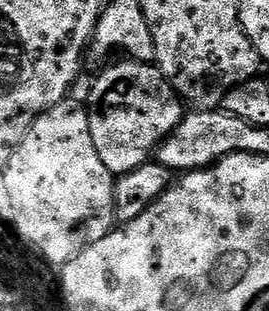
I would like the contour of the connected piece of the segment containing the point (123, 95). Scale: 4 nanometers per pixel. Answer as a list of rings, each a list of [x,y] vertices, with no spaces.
[[[131,58],[121,62],[125,63],[108,64],[110,67],[94,81],[87,98],[91,141],[95,141],[103,165],[107,165],[115,177],[129,174],[150,162],[157,144],[173,132],[183,114],[182,100],[156,65],[136,63]]]

